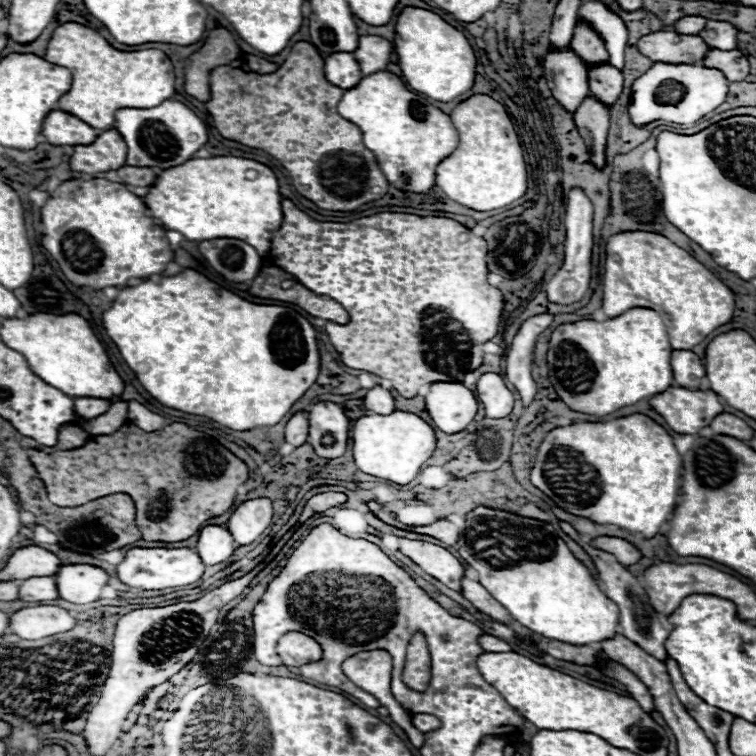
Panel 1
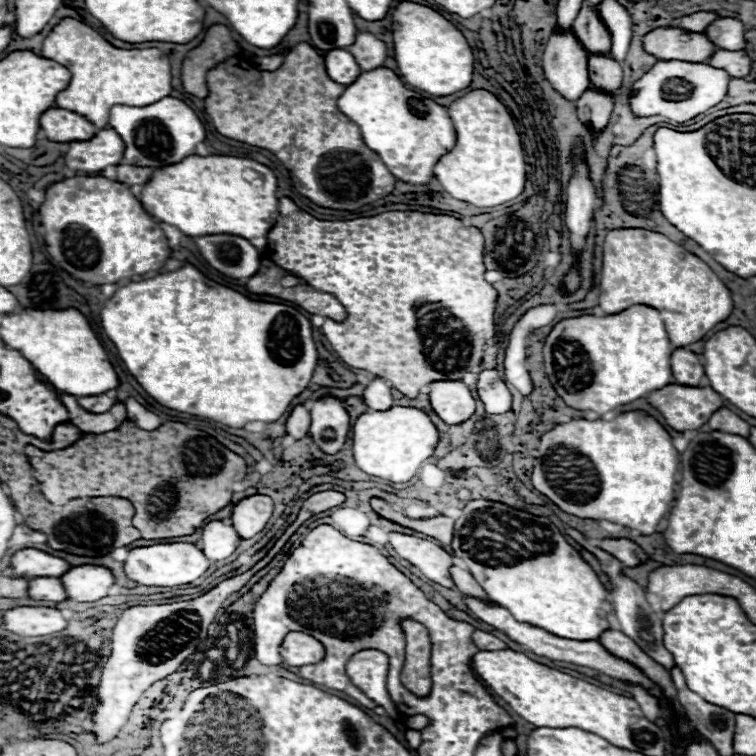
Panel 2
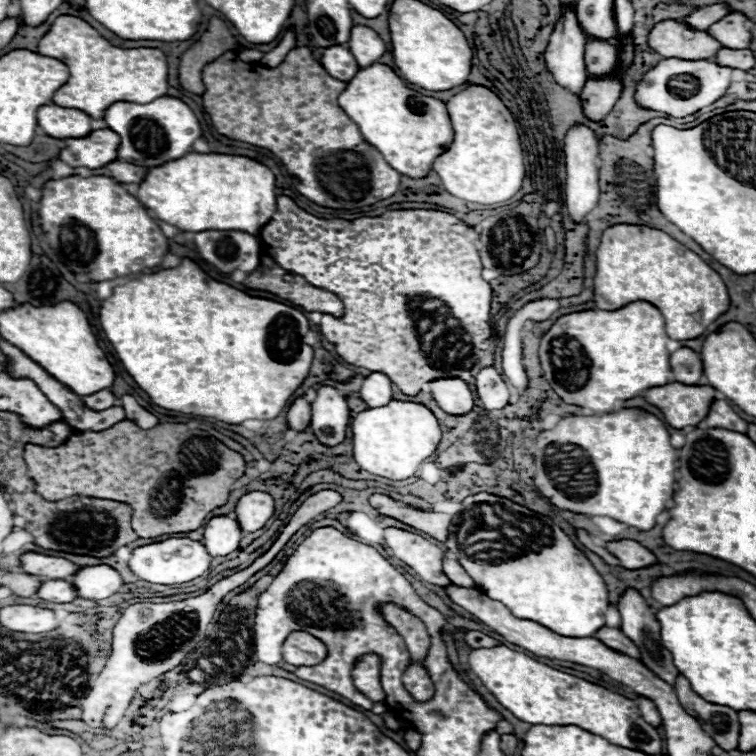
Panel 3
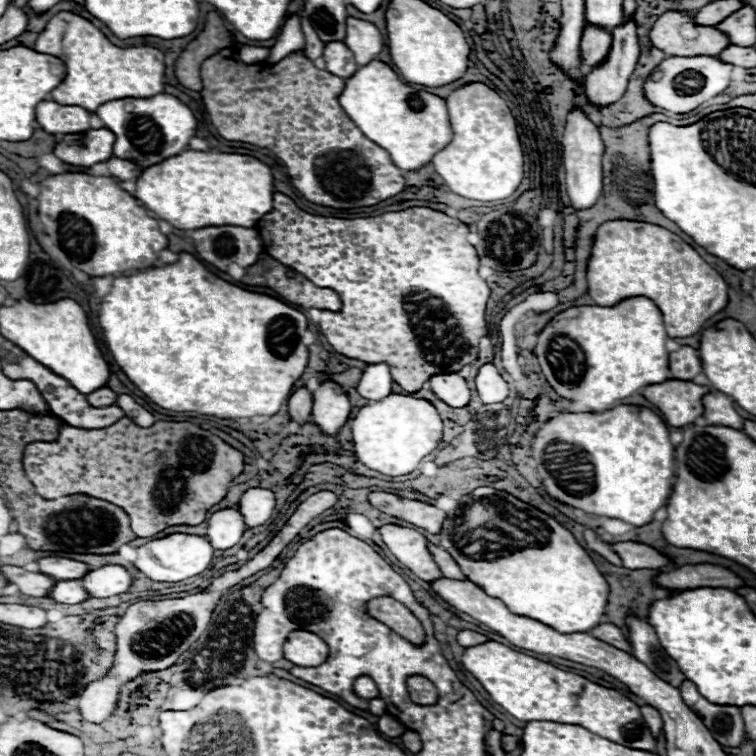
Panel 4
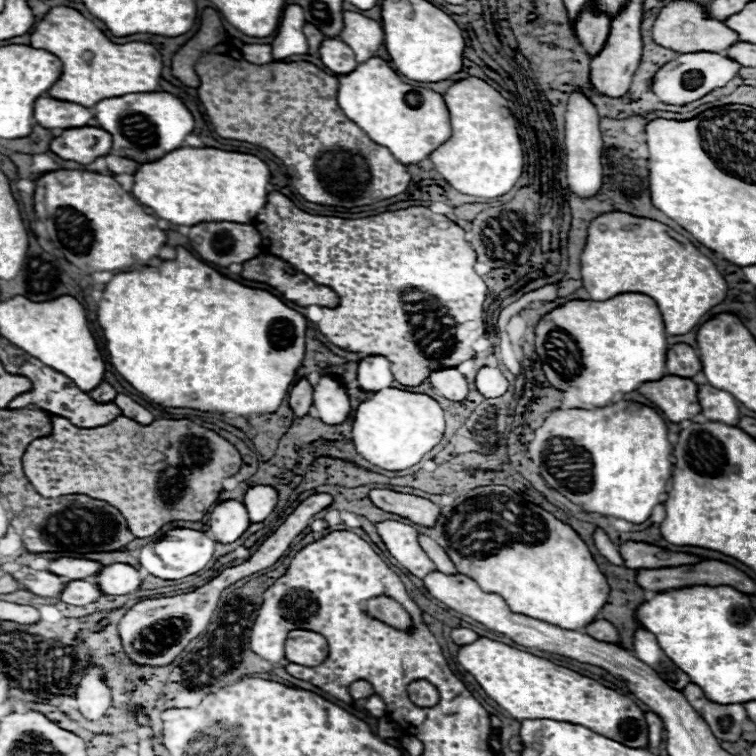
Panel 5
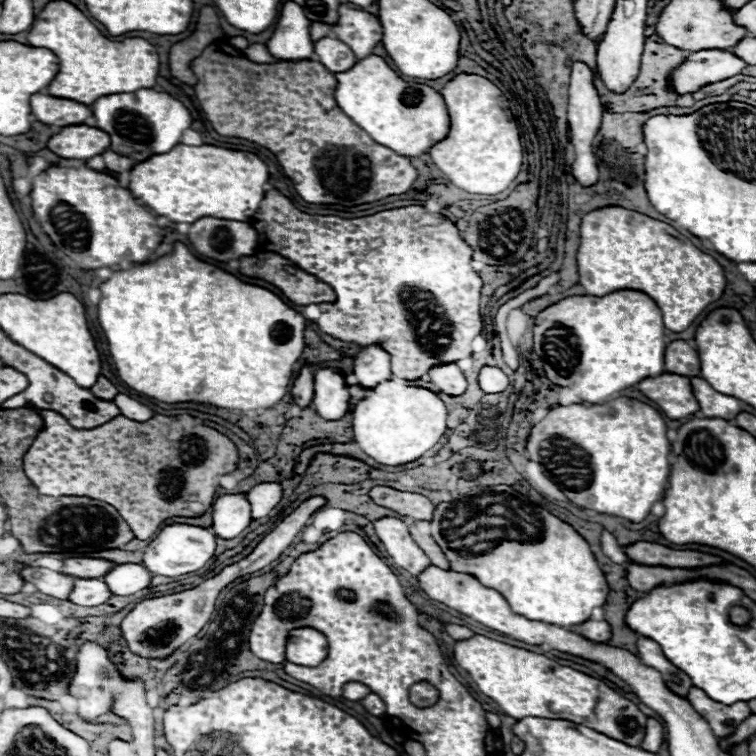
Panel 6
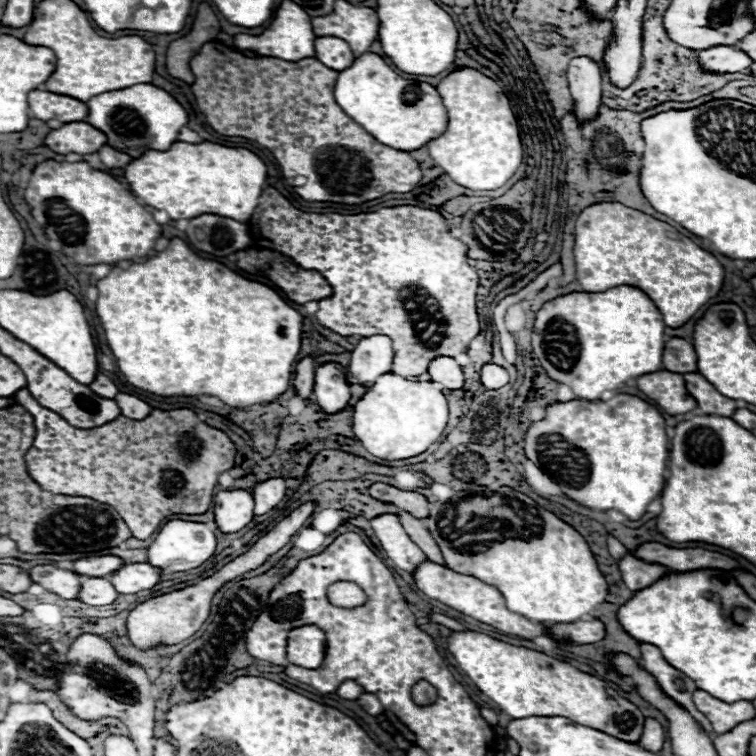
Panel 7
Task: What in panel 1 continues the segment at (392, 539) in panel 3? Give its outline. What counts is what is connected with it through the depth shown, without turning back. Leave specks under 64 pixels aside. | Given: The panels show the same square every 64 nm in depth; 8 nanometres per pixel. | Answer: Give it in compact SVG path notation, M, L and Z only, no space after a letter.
M398 538L398 544L400 544L400 552L408 556L414 564L418 564L426 574L430 574L444 586L460 592L460 578L464 574L464 568L454 554L450 554L442 546L422 540Z

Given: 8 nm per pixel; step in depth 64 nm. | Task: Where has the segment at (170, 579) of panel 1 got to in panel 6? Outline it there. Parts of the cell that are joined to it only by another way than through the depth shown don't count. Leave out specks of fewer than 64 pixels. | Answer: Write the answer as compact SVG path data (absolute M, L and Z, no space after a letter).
M170 524L144 548L144 566L160 576L180 576L202 568L216 550L216 536L208 528L190 524Z

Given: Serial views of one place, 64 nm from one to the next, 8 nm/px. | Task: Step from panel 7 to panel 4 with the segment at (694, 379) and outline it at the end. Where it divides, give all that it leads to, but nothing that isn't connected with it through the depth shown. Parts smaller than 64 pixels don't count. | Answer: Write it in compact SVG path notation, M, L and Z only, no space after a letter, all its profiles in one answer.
M710 390L708 394L704 394L702 404L704 404L704 418L708 424L720 424L742 430L742 416L736 412L730 396L718 390Z

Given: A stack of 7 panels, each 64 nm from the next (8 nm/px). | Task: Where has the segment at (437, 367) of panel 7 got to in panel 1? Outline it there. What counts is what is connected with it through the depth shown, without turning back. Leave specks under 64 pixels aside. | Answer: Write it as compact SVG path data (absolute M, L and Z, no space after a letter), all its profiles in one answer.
M434 382L426 394L426 410L440 430L452 434L474 420L478 402L460 382Z

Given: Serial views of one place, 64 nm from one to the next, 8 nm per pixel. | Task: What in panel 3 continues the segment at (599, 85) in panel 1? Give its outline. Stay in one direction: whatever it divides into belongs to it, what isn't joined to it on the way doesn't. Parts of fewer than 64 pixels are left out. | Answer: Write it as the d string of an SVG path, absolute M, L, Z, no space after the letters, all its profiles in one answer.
M594 36L588 38L584 46L584 62L590 76L602 76L616 68L616 42L614 40L598 40Z

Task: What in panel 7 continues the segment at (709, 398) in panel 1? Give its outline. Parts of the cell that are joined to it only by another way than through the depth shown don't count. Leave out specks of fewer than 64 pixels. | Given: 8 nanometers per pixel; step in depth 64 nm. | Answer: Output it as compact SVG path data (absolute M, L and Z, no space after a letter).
M658 370L654 374L644 374L638 378L638 388L648 398L652 398L660 408L664 408L668 414L686 414L686 412L692 412L696 408L696 400L688 394L682 374L670 374L666 370Z

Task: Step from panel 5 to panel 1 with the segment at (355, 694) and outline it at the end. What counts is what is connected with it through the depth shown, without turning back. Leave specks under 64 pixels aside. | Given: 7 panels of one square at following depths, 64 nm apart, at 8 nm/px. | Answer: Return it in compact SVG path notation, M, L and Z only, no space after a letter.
M382 650L360 652L348 658L342 664L344 674L364 692L372 694L380 706L390 712L390 718L404 728L412 746L420 748L424 742L424 734L410 724L410 714L402 710L402 706L394 700L390 692L390 676L392 676L392 656Z

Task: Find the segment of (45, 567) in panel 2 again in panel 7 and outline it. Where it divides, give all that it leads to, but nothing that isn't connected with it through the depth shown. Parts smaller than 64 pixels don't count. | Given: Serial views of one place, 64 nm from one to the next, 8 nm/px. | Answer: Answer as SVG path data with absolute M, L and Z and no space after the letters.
M106 554L106 556L92 556L92 558L80 558L74 562L74 570L82 576L108 576L118 572L124 566L124 562L118 556Z

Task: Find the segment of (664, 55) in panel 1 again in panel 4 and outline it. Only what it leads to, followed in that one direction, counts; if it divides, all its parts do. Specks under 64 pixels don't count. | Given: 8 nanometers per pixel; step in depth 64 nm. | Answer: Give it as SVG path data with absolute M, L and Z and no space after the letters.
M668 10L650 30L650 42L668 56L718 56L730 46L730 38L716 26L700 26L694 14Z

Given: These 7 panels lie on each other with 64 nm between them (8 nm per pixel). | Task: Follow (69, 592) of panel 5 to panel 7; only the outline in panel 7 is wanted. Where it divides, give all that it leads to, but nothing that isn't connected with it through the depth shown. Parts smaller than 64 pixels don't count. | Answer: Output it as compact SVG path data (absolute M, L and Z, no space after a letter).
M84 578L82 594L78 594L78 600L90 604L90 606L108 606L118 598L116 588L108 578Z

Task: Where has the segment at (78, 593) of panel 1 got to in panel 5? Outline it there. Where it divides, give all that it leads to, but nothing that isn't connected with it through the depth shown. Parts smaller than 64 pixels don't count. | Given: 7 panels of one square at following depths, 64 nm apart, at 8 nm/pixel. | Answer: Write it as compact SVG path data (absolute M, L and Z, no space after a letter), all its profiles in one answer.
M130 564L104 566L104 570L100 574L96 574L92 580L98 582L100 590L110 596L132 594L142 586L142 576L140 576L138 568L134 568Z

